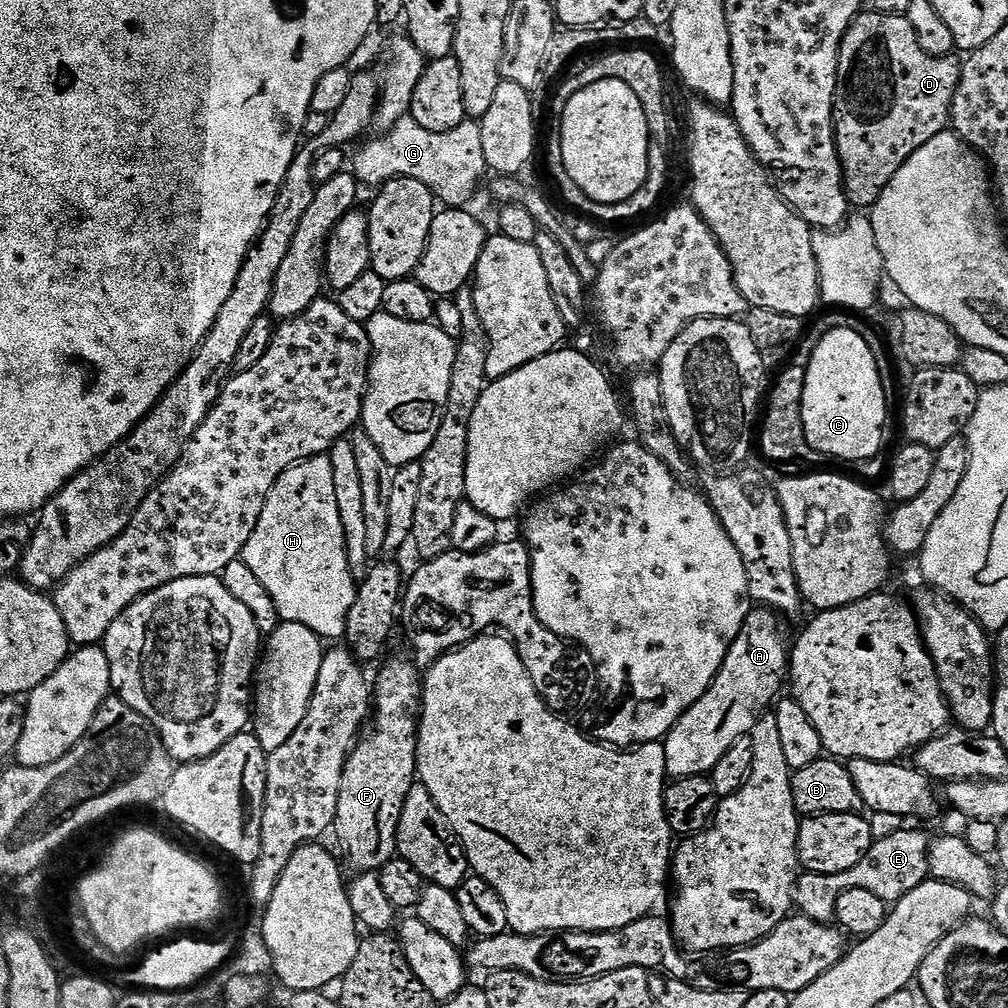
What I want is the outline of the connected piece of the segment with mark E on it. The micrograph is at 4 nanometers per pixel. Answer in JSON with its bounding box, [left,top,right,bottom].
[794,826,930,922]

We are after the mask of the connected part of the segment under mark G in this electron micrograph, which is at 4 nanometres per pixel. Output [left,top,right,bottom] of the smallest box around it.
[350,114,488,207]

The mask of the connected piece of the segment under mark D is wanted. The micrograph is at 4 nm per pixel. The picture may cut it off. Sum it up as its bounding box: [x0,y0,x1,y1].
[832,10,961,210]

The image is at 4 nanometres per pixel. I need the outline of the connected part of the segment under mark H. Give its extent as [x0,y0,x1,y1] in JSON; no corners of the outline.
[242,455,358,642]

